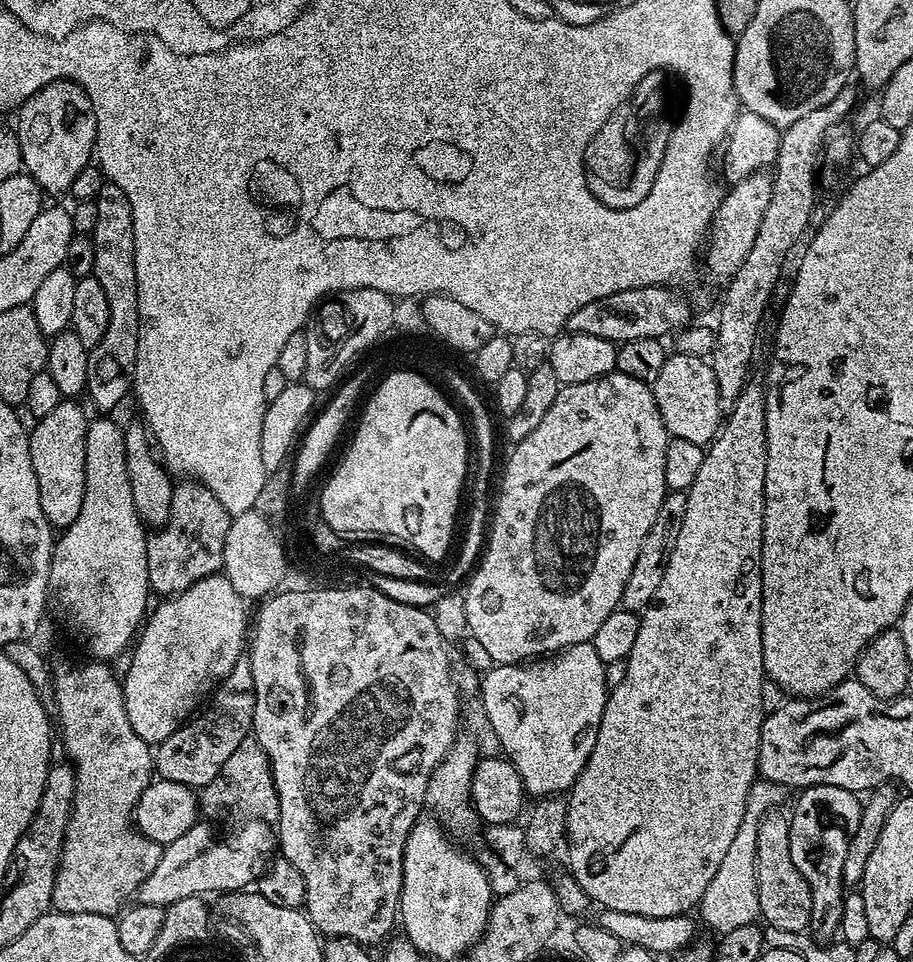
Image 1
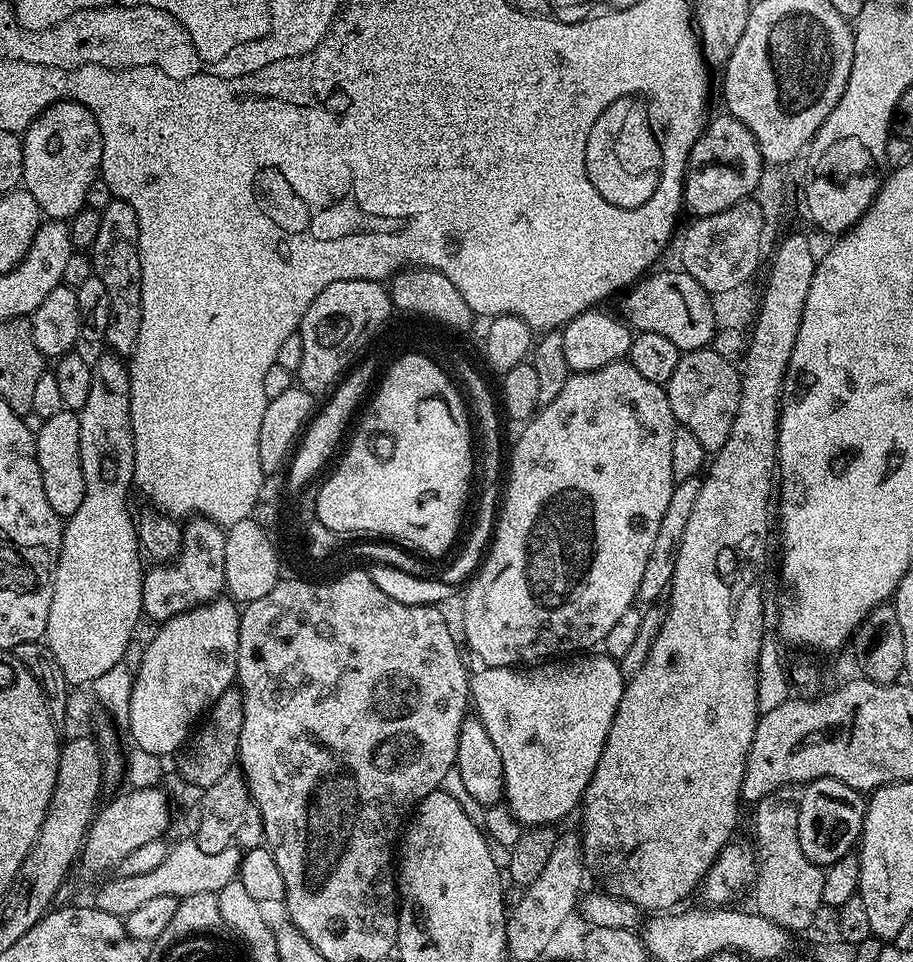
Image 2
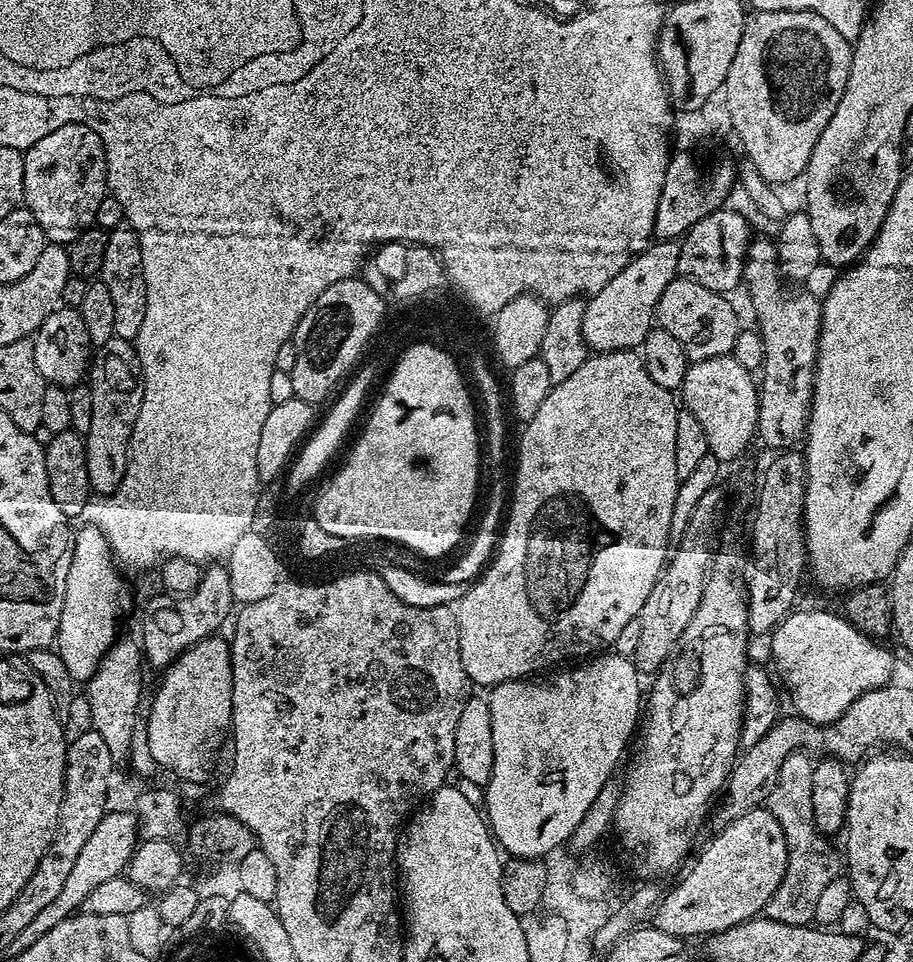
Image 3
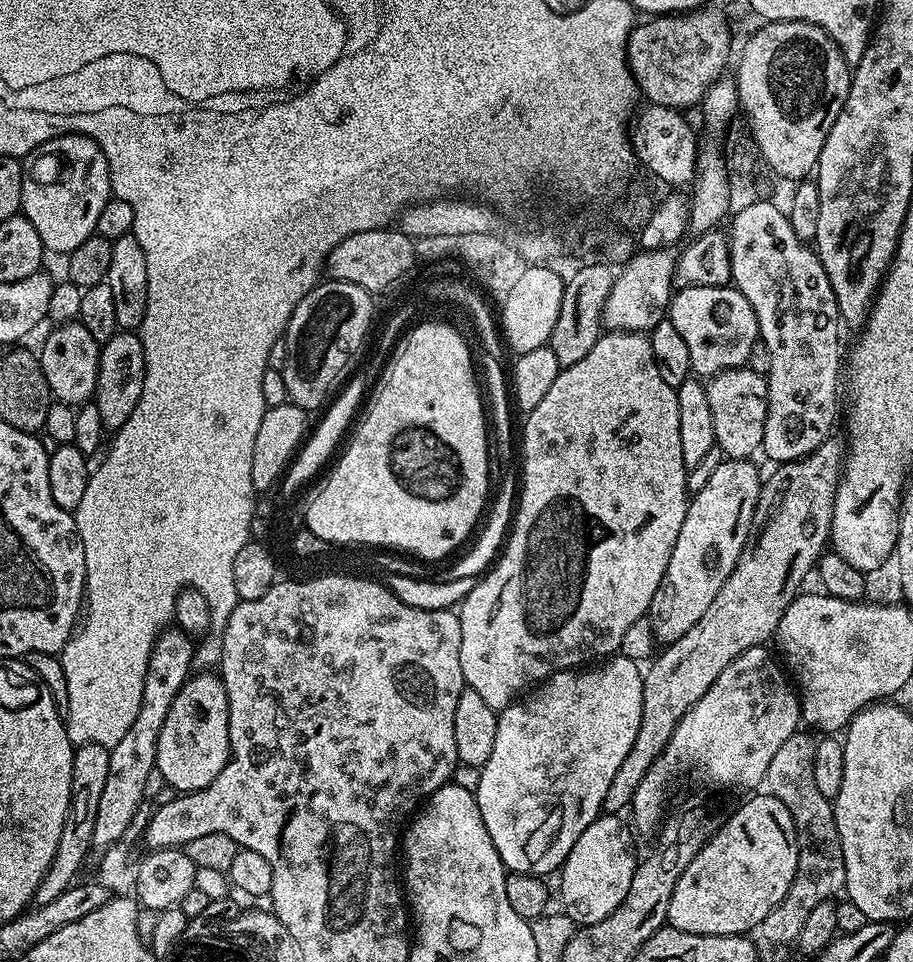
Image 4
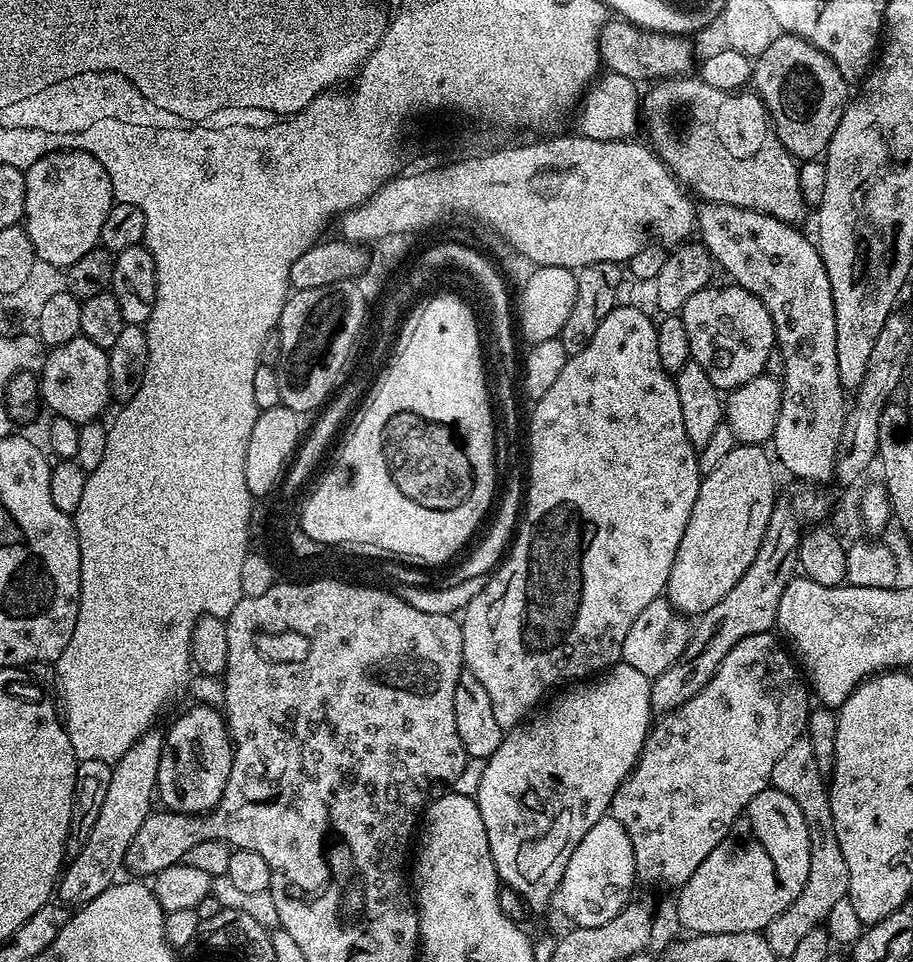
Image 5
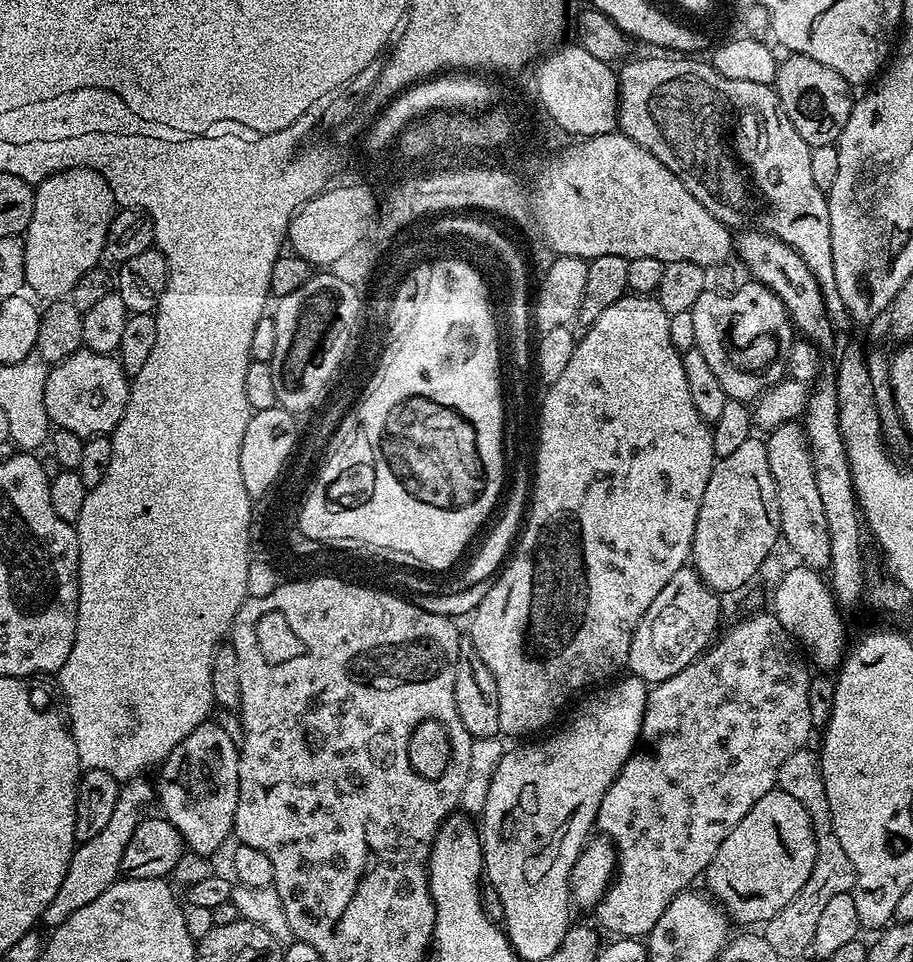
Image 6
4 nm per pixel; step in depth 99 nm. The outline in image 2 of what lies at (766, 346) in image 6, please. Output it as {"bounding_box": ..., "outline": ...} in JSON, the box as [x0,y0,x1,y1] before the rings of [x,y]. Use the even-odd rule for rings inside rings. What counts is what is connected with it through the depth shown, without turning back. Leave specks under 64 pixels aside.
{"bounding_box":[623,270,718,353],"outline":[[[683,270],[652,275],[641,279],[627,293],[629,296],[624,300],[623,312],[627,323],[636,332],[662,334],[670,338],[670,342],[674,342],[681,353],[709,347],[718,331],[718,313],[712,306],[709,292]]]}

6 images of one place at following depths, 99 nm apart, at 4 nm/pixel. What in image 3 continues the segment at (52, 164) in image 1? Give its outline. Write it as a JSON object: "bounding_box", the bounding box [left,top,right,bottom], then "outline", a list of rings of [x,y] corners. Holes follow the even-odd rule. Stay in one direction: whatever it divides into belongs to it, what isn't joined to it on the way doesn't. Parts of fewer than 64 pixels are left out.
{"bounding_box":[24,124,108,245],"outline":[[[60,124],[58,130],[50,130],[46,138],[38,138],[34,146],[24,152],[24,204],[38,218],[45,237],[53,244],[69,245],[85,228],[96,223],[98,202],[108,192],[108,167],[104,143],[98,138],[91,124]]]}

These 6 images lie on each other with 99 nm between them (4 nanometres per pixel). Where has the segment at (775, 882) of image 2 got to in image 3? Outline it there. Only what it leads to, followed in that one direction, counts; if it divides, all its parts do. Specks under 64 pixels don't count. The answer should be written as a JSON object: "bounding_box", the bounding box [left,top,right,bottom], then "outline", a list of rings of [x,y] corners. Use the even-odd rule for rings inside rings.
{"bounding_box":[763,751,842,925],"outline":[[[807,751],[791,752],[786,762],[782,762],[776,782],[768,791],[766,807],[770,814],[774,814],[774,818],[778,818],[788,851],[786,872],[782,874],[778,888],[763,911],[763,915],[774,922],[811,925],[814,921],[814,906],[823,888],[842,872],[841,853],[839,856],[832,852],[831,846],[827,844],[829,841],[815,826],[814,806],[811,805],[813,767],[813,757]]]}

